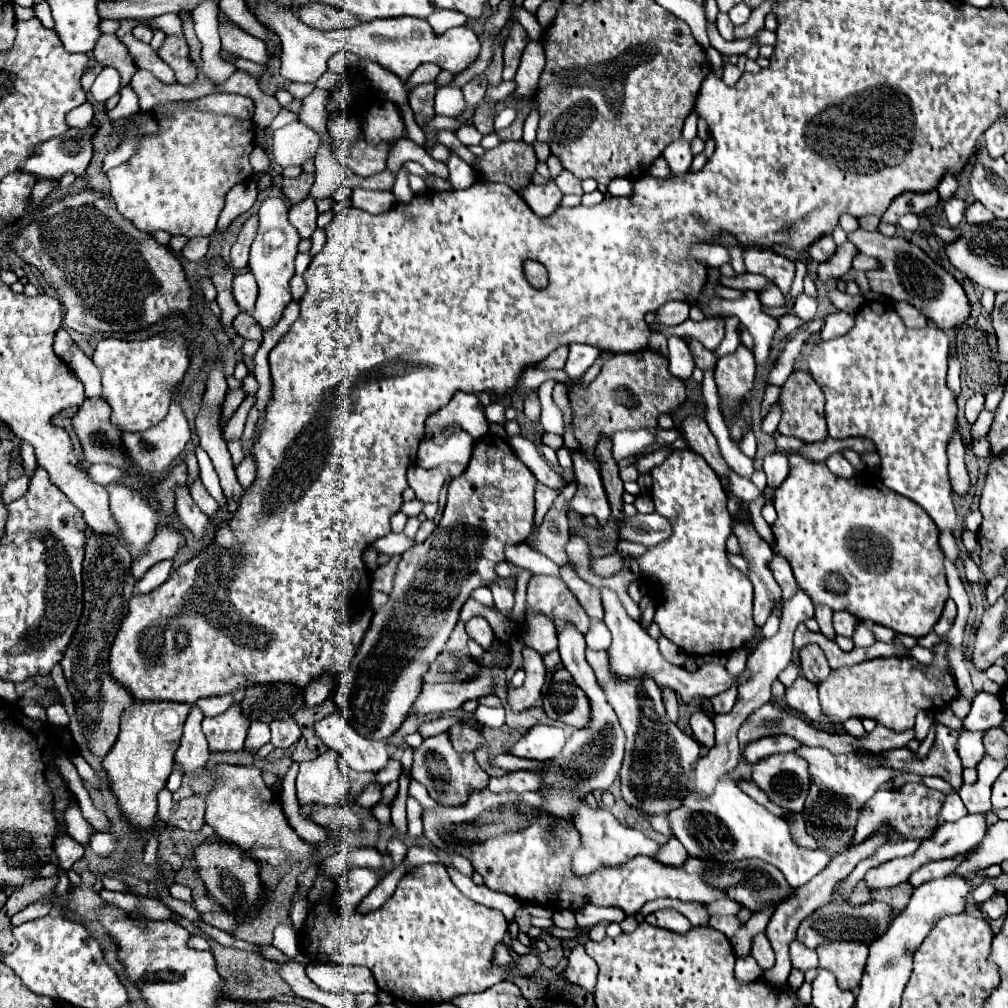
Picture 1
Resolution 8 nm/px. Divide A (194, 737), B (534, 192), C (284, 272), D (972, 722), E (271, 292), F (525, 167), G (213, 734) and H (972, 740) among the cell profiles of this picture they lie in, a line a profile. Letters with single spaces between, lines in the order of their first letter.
A
B
C E
D
F
G
H

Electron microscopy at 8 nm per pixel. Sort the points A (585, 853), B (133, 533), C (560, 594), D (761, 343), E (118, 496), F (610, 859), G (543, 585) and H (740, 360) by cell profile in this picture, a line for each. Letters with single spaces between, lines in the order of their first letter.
A F
B E
C G
D
H

